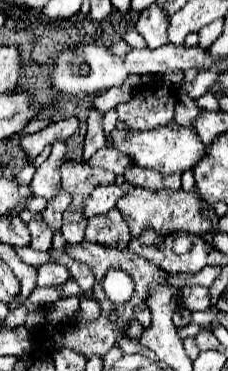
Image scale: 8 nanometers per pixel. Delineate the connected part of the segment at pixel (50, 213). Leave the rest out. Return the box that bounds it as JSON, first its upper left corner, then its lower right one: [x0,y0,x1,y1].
[43,191,71,231]

